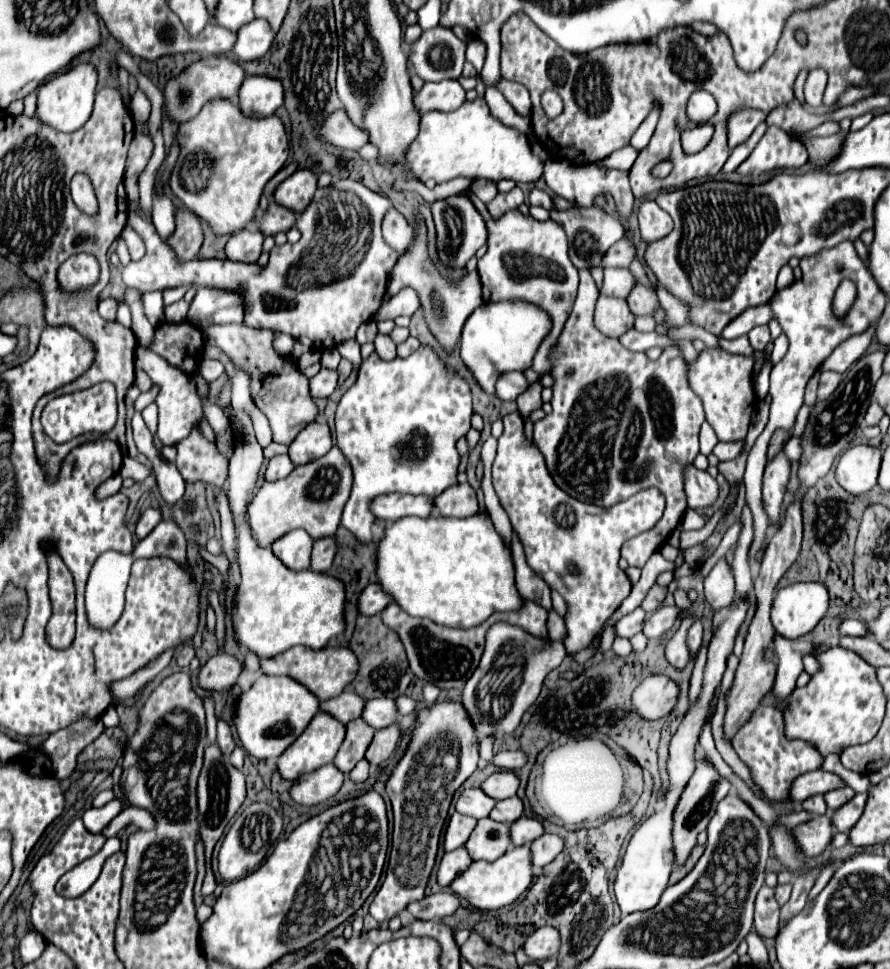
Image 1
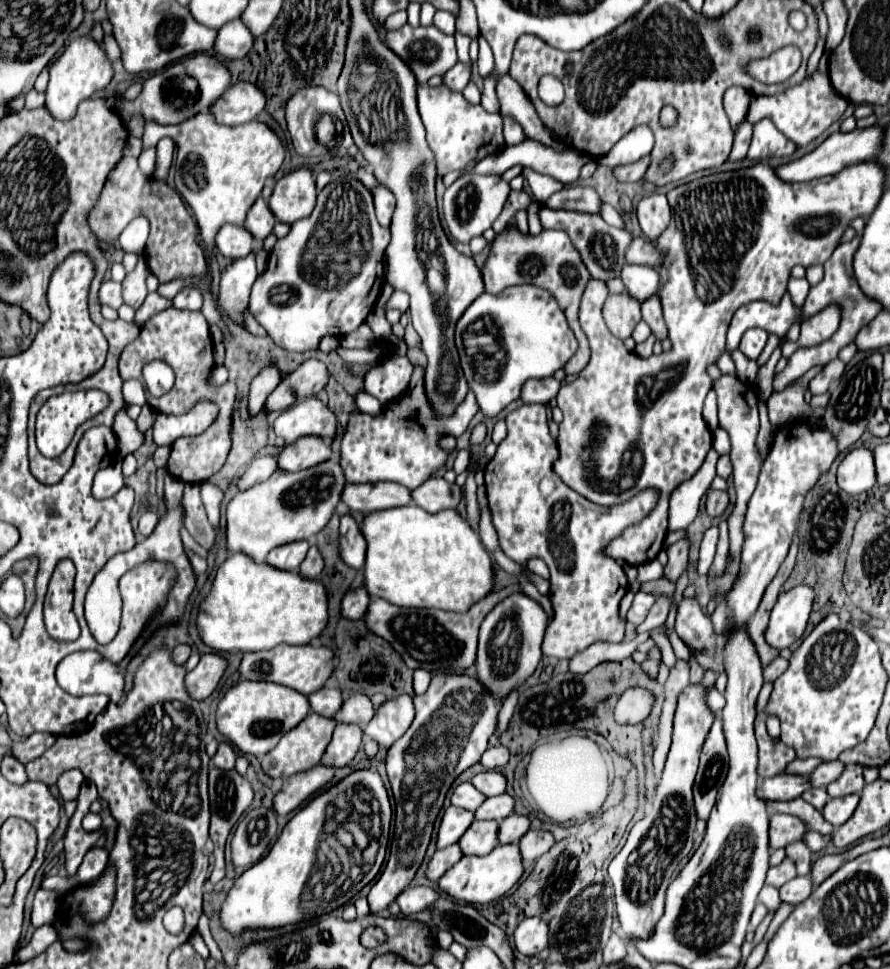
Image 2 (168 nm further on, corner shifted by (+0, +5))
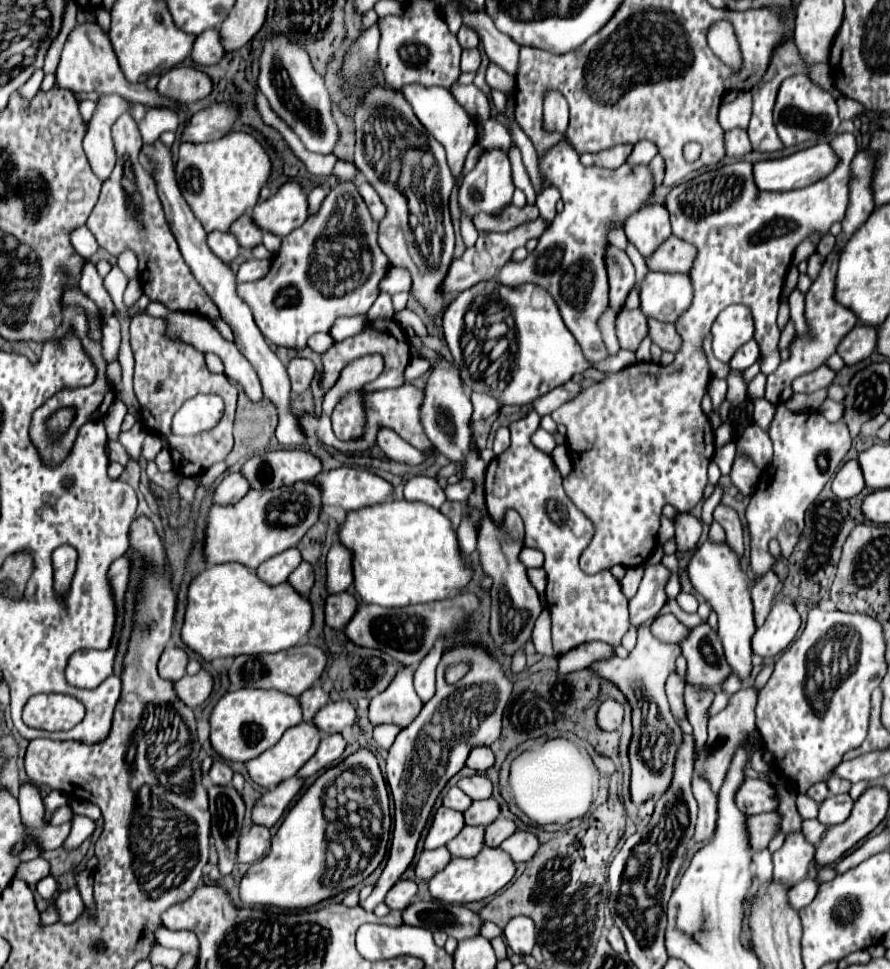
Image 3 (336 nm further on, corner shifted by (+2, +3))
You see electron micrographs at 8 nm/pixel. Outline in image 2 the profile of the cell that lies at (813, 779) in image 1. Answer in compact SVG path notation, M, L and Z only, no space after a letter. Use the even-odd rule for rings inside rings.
M776 775L776 779L764 779L760 783L760 799L770 801L792 801L798 799L806 789L810 789L810 779L802 775Z

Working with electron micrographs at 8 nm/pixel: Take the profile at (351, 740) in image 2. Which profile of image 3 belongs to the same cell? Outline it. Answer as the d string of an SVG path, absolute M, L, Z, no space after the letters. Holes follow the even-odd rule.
M340 733L322 737L318 751L310 757L310 761L306 761L306 765L300 769L298 777L310 777L310 775L318 773L320 769L328 769L334 761L338 761L342 757L344 747L346 747L346 741Z

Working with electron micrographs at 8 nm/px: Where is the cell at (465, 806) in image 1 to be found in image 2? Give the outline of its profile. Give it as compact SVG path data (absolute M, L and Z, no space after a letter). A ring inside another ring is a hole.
M466 781L466 783L460 783L454 789L450 801L456 807L462 807L462 809L468 809L468 811L476 811L484 803L484 799L486 799L486 795L476 791L476 787L472 787L472 783Z

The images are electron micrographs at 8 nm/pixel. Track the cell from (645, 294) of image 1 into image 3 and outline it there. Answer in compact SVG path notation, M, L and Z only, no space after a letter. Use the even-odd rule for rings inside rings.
M650 319L648 325L650 325L650 339L654 343L658 343L664 351L670 351L670 353L678 353L680 351L682 337L678 335L674 325L666 325L666 323L654 321L654 319Z

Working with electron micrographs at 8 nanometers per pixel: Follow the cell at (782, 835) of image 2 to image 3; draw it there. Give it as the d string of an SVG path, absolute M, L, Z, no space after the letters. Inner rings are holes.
M776 811L750 815L746 819L746 831L748 831L750 849L754 849L754 851L766 849L770 837L774 837L778 827L780 827L780 815Z

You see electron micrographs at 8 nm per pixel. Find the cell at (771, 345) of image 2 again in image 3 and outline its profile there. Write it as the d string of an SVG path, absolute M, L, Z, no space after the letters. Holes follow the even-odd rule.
M730 371L726 381L728 381L728 397L726 399L736 407L746 399L746 387L740 377L740 371Z

